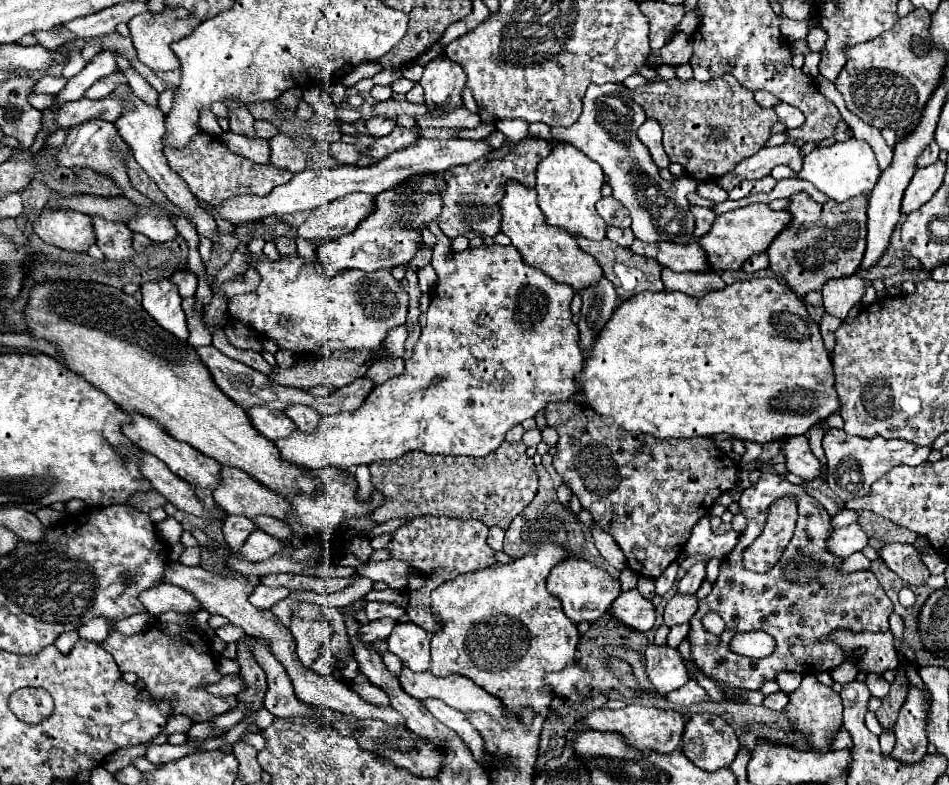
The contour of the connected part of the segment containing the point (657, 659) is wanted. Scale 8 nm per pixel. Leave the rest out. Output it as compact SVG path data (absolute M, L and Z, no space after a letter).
M648 646L646 650L646 672L654 684L654 688L666 696L672 690L684 686L690 678L686 662L680 652L670 646Z

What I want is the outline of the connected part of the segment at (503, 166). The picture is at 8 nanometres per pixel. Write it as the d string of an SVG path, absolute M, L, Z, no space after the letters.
M524 138L518 146L512 148L508 156L502 160L488 160L480 158L472 164L466 166L456 166L448 168L444 172L444 180L448 180L448 188L444 190L444 208L438 220L440 230L452 240L456 236L496 236L500 232L500 212L498 212L498 202L500 196L504 194L504 184L508 180L518 180L524 182L524 186L534 186L536 180L536 168L544 156L548 156L550 144L542 138Z

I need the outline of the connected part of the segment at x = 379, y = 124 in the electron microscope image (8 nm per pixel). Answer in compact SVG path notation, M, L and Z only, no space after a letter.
M374 116L374 118L366 120L364 126L366 126L368 134L376 138L376 136L386 136L388 132L392 132L392 128L396 126L396 122L392 118L388 118L388 116Z

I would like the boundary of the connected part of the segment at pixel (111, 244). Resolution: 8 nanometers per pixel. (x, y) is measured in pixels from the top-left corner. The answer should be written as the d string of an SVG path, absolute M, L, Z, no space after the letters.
M92 216L92 228L96 244L108 260L130 260L134 256L132 232L124 222L110 222L100 216Z

